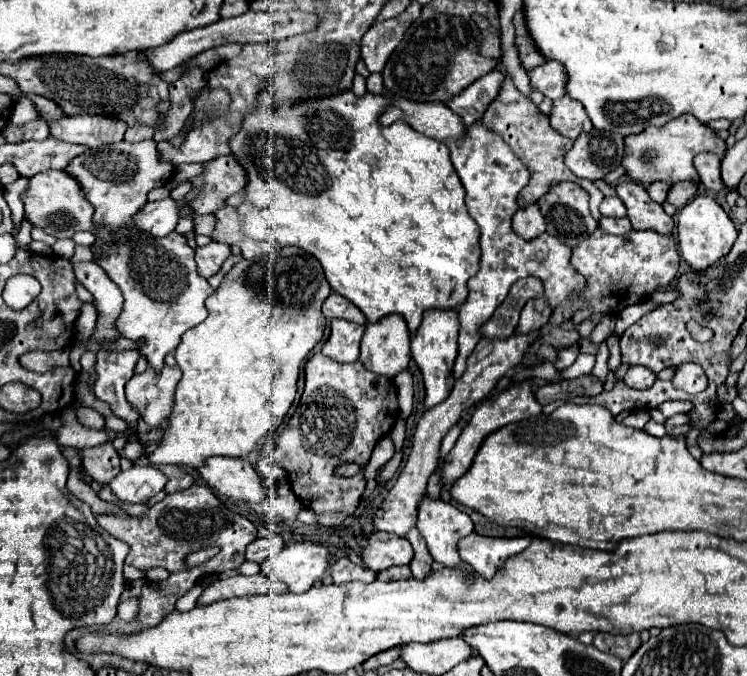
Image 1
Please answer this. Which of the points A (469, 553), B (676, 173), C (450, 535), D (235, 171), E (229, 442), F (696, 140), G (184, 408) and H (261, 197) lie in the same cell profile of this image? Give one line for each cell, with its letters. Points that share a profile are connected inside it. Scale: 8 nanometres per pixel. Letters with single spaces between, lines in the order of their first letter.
A
B F
C
D
E G
H

